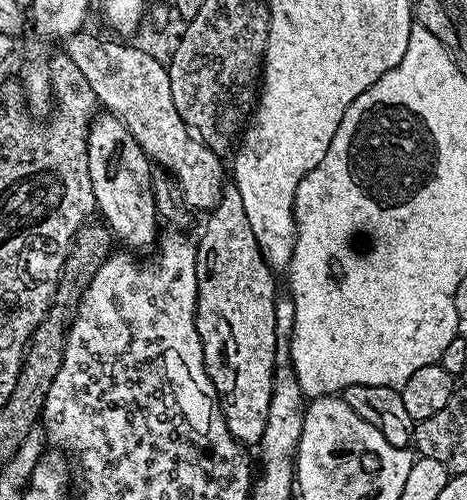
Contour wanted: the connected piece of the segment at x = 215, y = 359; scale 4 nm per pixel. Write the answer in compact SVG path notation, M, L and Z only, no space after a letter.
M235 185L225 186L220 200L216 202L215 207L207 212L204 223L204 232L201 233L200 239L196 243L196 276L198 277L198 297L196 298L196 328L198 329L198 337L202 345L202 353L204 354L204 368L210 377L210 381L216 390L216 396L220 402L220 408L224 414L226 421L226 429L230 429L230 433L242 445L259 444L262 433L266 429L266 417L270 413L270 401L272 400L272 371L276 368L276 353L278 350L278 336L276 334L276 301L278 292L276 292L276 283L272 277L274 275L273 268L265 263L258 241L254 237L254 229L250 229L250 221L246 221L246 209L242 209L242 196L238 194Z

